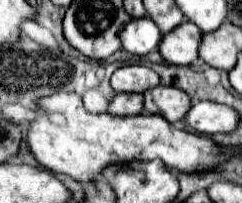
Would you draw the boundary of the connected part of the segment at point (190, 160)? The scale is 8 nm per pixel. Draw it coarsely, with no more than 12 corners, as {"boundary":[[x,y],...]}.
{"boundary":[[79,94],[37,100],[27,148],[91,184],[109,164],[219,166],[219,146],[159,114],[91,114]]}

